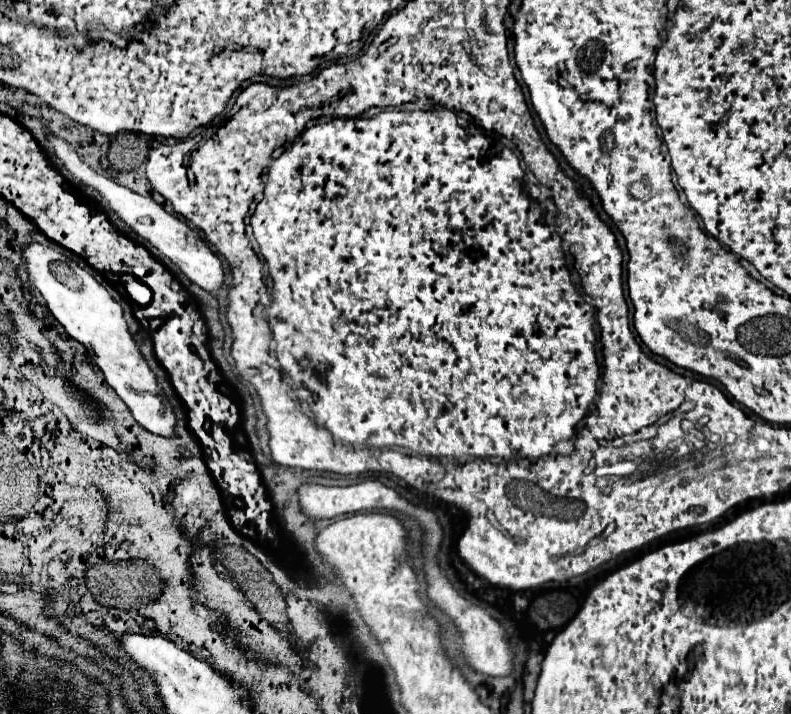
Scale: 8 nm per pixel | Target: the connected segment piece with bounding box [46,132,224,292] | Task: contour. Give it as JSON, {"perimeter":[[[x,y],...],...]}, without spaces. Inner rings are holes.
{"perimeter":[[[48,132],[48,142],[50,142],[50,148],[54,150],[56,158],[66,166],[66,170],[78,178],[84,186],[90,186],[94,188],[110,206],[110,210],[114,214],[118,214],[136,234],[138,238],[150,242],[154,248],[158,248],[166,258],[170,258],[196,286],[208,290],[208,292],[216,292],[218,288],[222,288],[224,284],[224,270],[222,270],[222,262],[218,260],[218,256],[208,248],[208,244],[204,242],[204,238],[194,230],[190,228],[184,220],[168,214],[160,204],[156,204],[152,198],[146,198],[146,196],[140,196],[112,180],[108,180],[104,174],[100,172],[94,172],[88,164],[84,164],[78,154],[72,150],[72,146],[68,142],[64,142],[62,138],[54,136],[52,132]]]}

